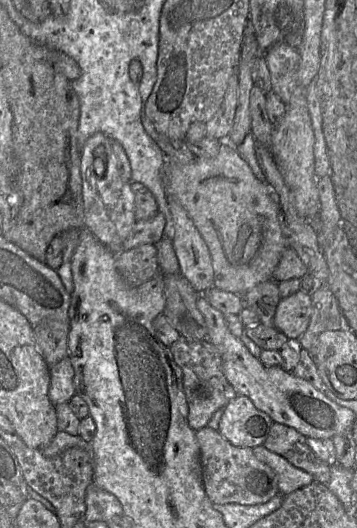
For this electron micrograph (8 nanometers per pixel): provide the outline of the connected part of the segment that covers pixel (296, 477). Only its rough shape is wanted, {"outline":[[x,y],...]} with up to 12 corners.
{"outline":[[264,445],[252,449],[258,460],[274,470],[281,494],[315,481]]}

